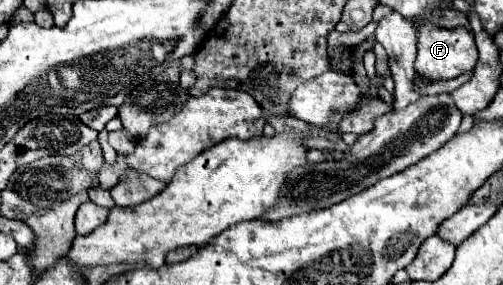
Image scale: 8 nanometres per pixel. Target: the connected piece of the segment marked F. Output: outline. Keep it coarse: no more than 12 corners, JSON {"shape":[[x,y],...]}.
{"shape":[[466,28],[418,30],[416,74],[452,80],[476,66]]}

